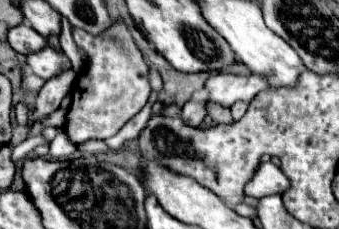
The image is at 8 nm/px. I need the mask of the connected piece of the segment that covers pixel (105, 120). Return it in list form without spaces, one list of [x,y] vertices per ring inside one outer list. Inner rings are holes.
[[[121,20],[113,22],[111,30],[99,38],[79,28],[73,30],[73,38],[77,46],[89,54],[89,62],[87,70],[77,78],[73,86],[73,102],[67,114],[65,132],[75,144],[83,144],[91,138],[105,140],[115,136],[119,128],[147,104],[151,92],[147,82],[147,64]]]

